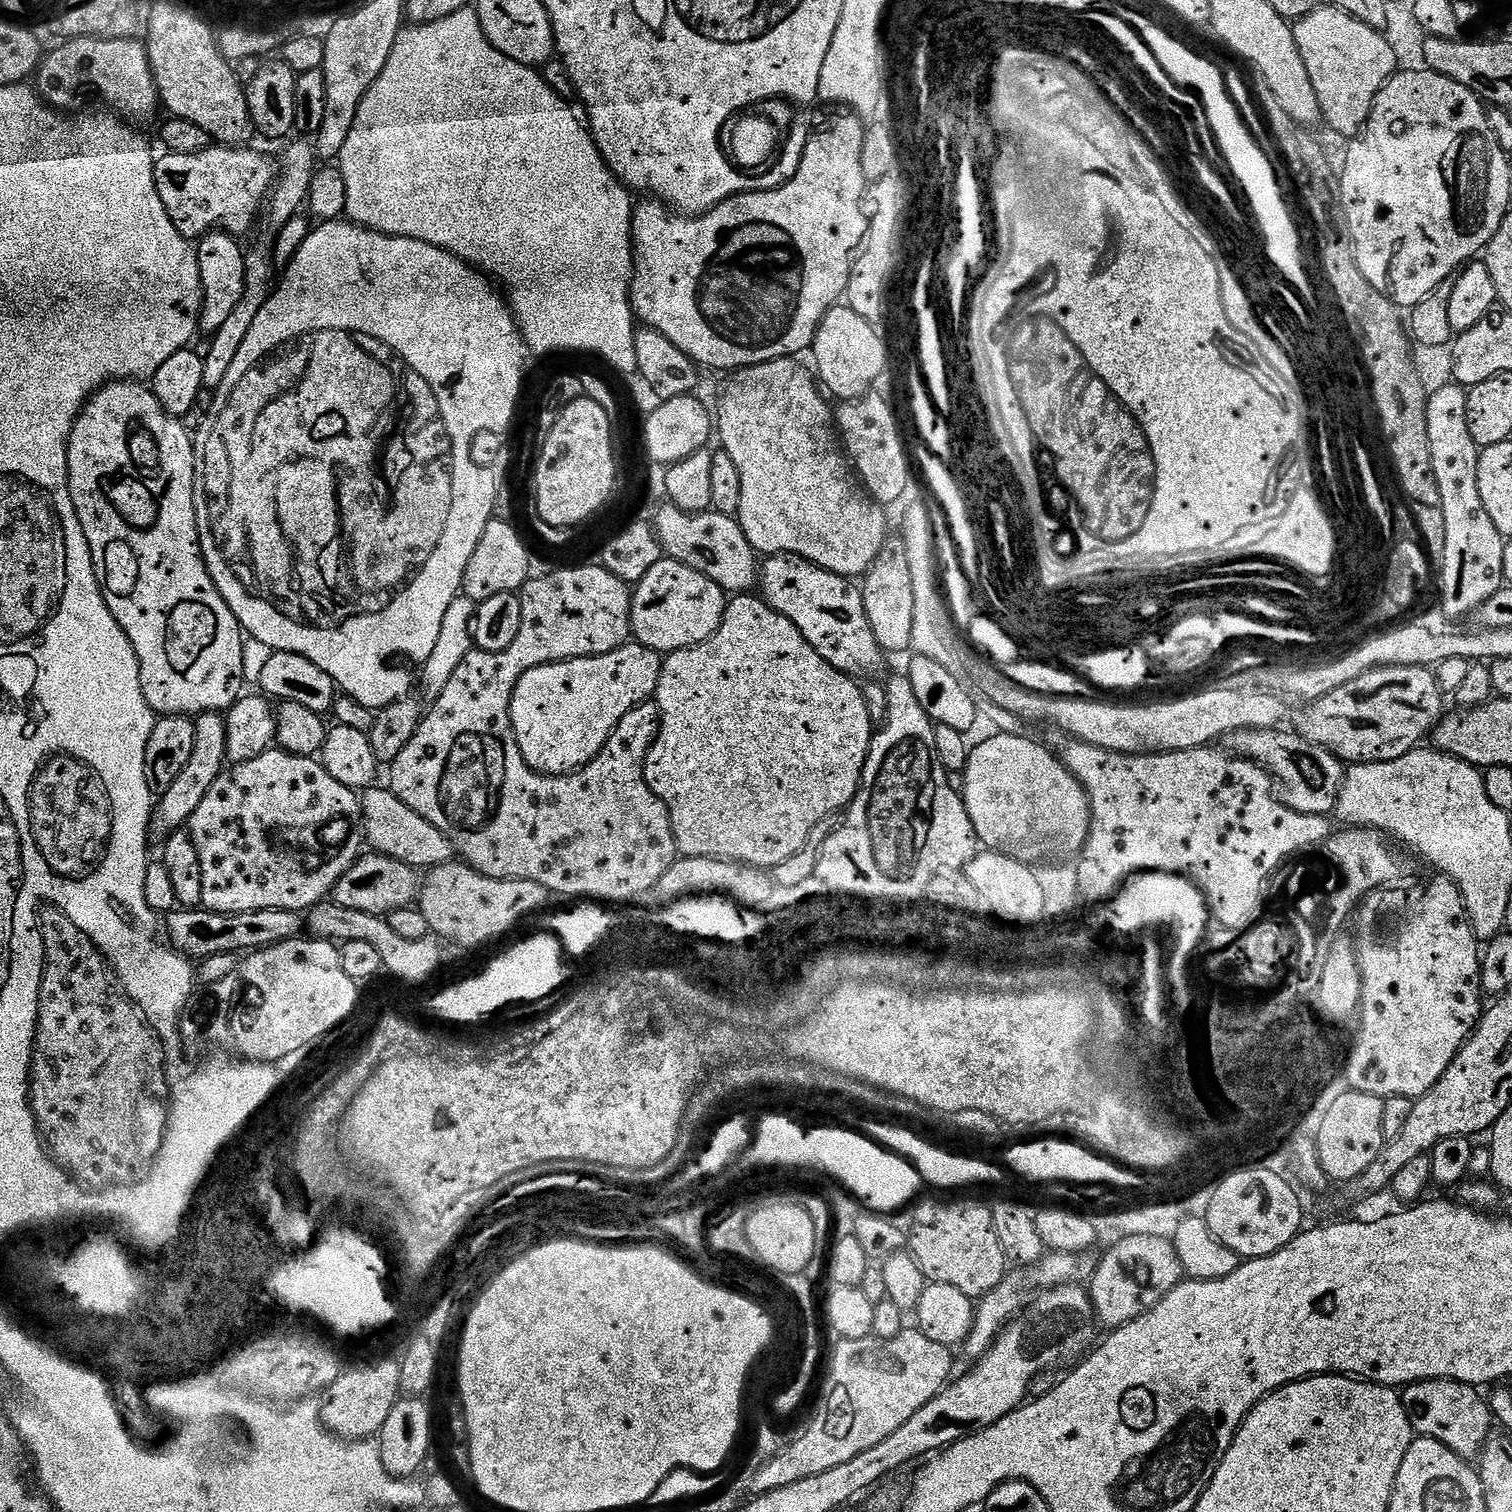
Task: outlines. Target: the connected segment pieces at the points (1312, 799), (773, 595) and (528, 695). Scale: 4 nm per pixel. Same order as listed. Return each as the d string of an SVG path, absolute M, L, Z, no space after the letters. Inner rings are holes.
M1243 728L1227 737L1226 744L1235 755L1263 764L1281 793L1292 791L1282 796L1282 803L1288 808L1307 816L1335 813L1337 793L1344 787L1346 779L1344 761L1337 760L1334 754L1310 742L1299 731L1284 731L1280 728Z
M783 552L780 556L770 556L763 561L758 588L770 607L790 618L790 622L802 630L806 642L810 642L810 646L814 646L814 650L818 650L818 654L830 662L830 666L853 678L876 678L884 668L886 653L878 646L874 630L870 630L864 593L852 584L855 583L849 577L819 568L801 556Z
M629 642L621 646L621 648L610 650L606 654L598 654L597 656L573 656L570 660L559 660L553 664L543 664L526 674L522 674L522 678L518 682L518 686L514 690L512 701L510 702L510 718L512 719L512 729L516 735L518 746L522 750L524 761L535 772L543 772L546 776L568 777L571 772L579 772L580 769L586 767L600 753L602 746L606 746L606 742L610 738L612 731L618 726L618 722L622 722L622 718L626 718L626 714L630 714L630 710L634 710L638 705L651 701L655 697L658 678L660 677L661 663L661 653L650 650L641 644Z

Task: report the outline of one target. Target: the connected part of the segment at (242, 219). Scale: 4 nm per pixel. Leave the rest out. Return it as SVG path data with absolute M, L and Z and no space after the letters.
M213 146L198 154L168 152L156 162L158 198L162 198L162 206L166 206L166 214L170 214L170 222L174 222L178 234L193 242L217 230L223 230L229 236L244 238L251 230L252 223L259 216L261 219L262 209L277 179L277 161L272 161L264 152L255 152L252 146Z

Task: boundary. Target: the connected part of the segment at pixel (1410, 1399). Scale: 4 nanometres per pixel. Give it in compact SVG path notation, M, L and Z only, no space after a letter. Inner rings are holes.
M1419 1380L1417 1384L1409 1384L1403 1389L1402 1399L1404 1409L1412 1423L1412 1431L1417 1437L1437 1440L1442 1442L1454 1454L1465 1458L1476 1458L1480 1455L1480 1449L1484 1447L1490 1433L1494 1428L1492 1411L1488 1408L1487 1399L1479 1396L1477 1389L1470 1384L1463 1384L1457 1380Z

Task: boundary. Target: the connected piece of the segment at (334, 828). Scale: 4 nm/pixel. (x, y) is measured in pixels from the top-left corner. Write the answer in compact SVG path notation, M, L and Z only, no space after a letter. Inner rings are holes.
M269 750L258 754L258 758L250 758L250 762L233 764L225 767L223 774L210 786L206 798L198 802L198 810L186 825L186 831L192 836L194 846L198 850L198 862L202 862L202 901L203 907L209 912L221 912L222 914L238 914L246 910L290 910L301 914L307 913L313 905L327 901L336 891L336 884L354 866L354 862L360 859L362 849L366 844L366 821L364 818L364 806L361 797L353 789L342 786L342 782L330 778L327 770L321 766L319 759L311 756L295 756L293 752L283 750Z

